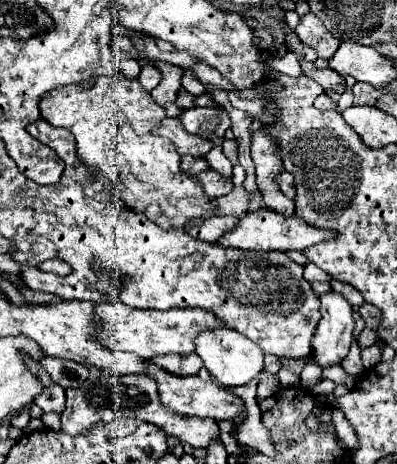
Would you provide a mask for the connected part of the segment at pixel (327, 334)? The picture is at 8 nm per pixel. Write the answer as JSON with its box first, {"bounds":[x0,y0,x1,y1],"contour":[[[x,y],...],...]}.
{"bounds":[309,293,355,367],"contour":[[[329,293],[321,295],[321,321],[317,323],[313,335],[313,353],[309,361],[317,363],[319,367],[339,365],[351,347],[353,341],[353,327],[355,321],[351,317],[351,305],[339,295]]]}

